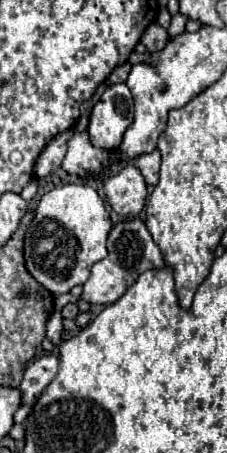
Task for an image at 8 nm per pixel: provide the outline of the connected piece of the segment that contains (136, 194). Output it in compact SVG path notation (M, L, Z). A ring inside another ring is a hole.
M130 164L104 180L104 194L114 212L126 218L134 218L144 208L148 190L140 170Z

